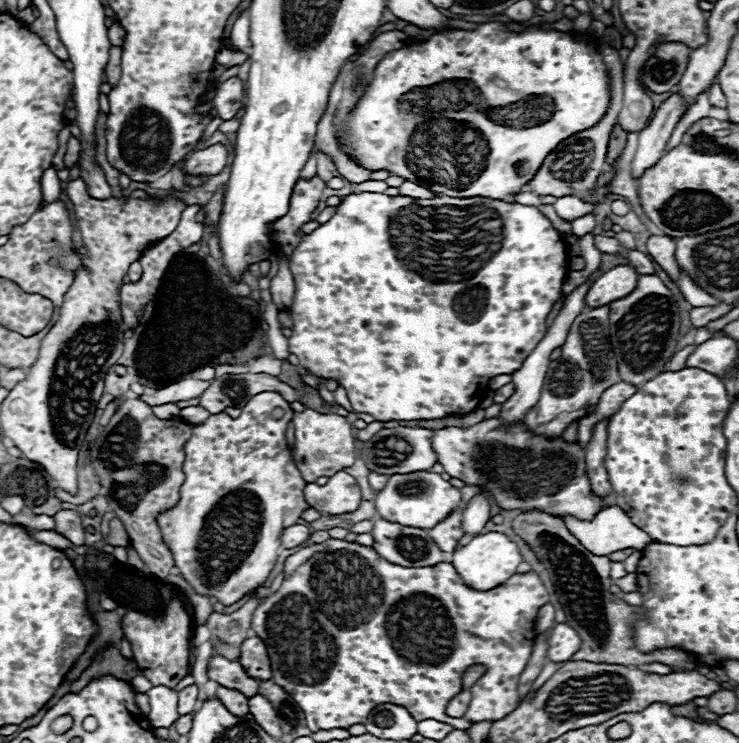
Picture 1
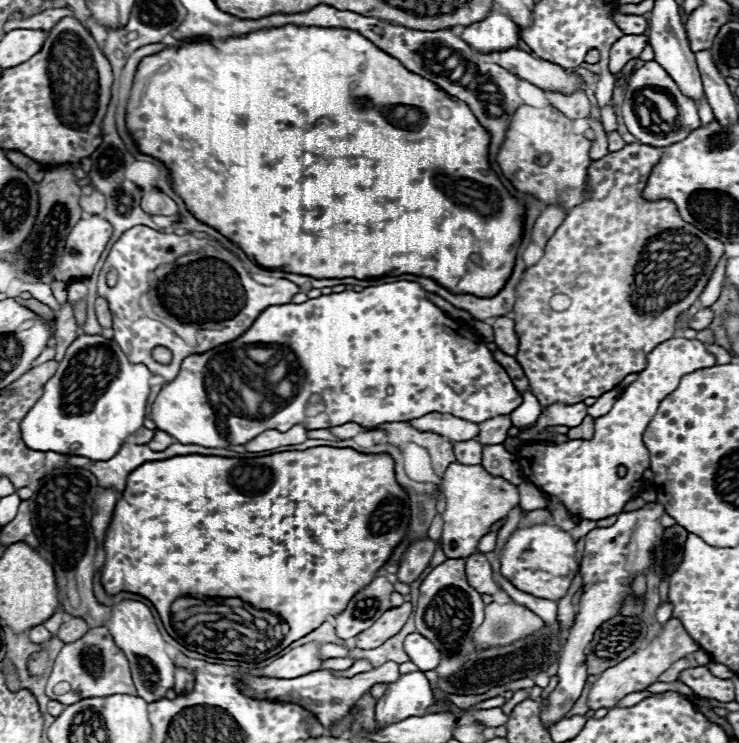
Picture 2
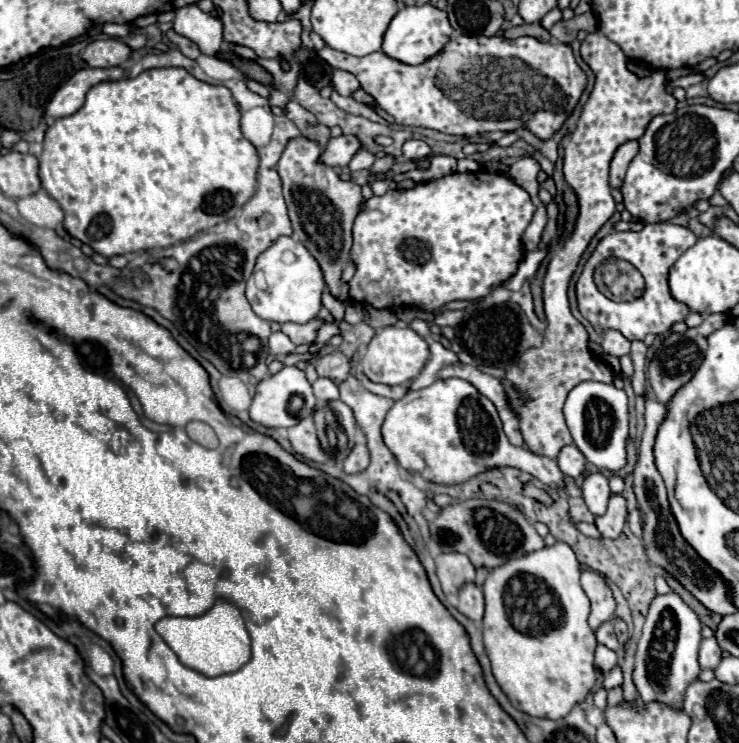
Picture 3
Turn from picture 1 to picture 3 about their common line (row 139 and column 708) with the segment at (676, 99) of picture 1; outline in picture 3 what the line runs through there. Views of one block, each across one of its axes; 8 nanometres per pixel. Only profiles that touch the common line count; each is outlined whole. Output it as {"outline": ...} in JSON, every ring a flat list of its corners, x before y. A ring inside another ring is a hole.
{"outline":[[708,638,708,640,702,640,700,644,700,654,698,654,698,664,702,670,716,670,716,666,720,664,722,660,722,652,716,644,714,638]]}

